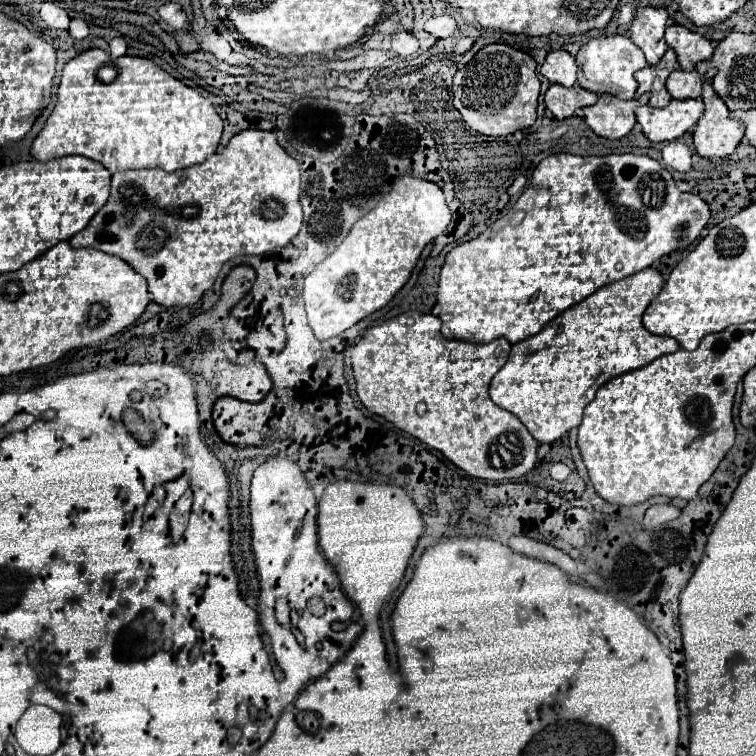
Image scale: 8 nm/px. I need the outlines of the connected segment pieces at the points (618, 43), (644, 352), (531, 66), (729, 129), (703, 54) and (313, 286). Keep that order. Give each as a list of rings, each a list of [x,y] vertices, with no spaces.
[[[604,36],[584,44],[576,54],[576,64],[578,64],[578,84],[582,88],[592,90],[596,94],[612,94],[622,100],[632,100],[638,88],[634,72],[644,68],[648,62],[644,52],[628,36]]]
[[[646,268],[636,276],[596,290],[572,310],[556,316],[536,336],[514,344],[506,366],[490,382],[492,402],[512,412],[540,444],[554,444],[566,432],[578,428],[584,408],[602,384],[680,350],[674,338],[654,336],[642,324],[642,314],[658,296],[662,284],[660,272]]]
[[[490,44],[484,46],[464,68],[460,68],[454,76],[454,108],[464,114],[466,124],[484,136],[508,136],[516,130],[530,128],[536,122],[536,106],[540,96],[540,80],[536,76],[536,62],[526,52],[514,50],[506,44]]]
[[[710,82],[702,84],[702,102],[706,110],[694,128],[696,152],[702,158],[726,158],[740,144],[744,122],[730,118],[730,110],[724,108]]]
[[[678,24],[666,28],[666,44],[676,52],[680,70],[692,70],[698,62],[708,60],[714,52],[712,44],[704,36],[690,32]]]
[[[414,176],[396,180],[380,204],[354,224],[338,250],[306,276],[302,298],[314,336],[318,340],[334,338],[384,308],[410,278],[424,246],[440,236],[450,220],[444,194],[434,182]]]

